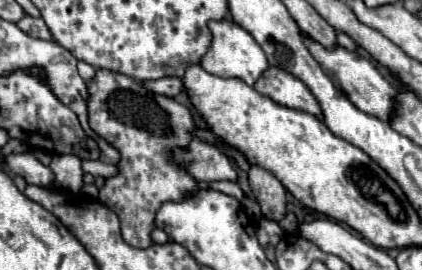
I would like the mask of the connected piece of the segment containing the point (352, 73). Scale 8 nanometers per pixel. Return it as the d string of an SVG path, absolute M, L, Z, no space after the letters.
M305 35L305 45L311 51L311 55L319 61L323 71L337 85L341 85L343 93L347 97L351 97L351 101L355 101L355 107L359 107L365 113L371 113L375 117L383 117L383 121L391 119L391 97L395 97L395 89L391 89L391 81L387 81L387 77L383 77L383 73L369 59L365 59L363 55L359 55L355 51L347 51L341 45L335 45L333 49L327 49L321 43L313 41L309 35Z

